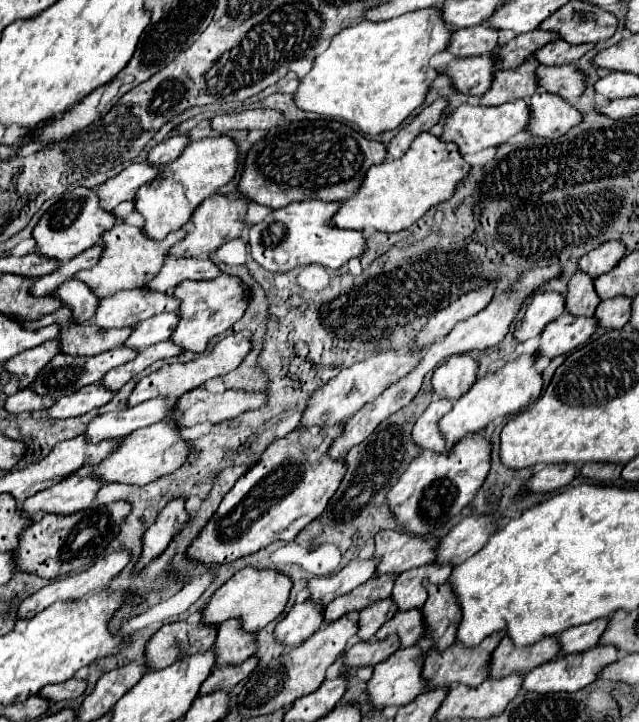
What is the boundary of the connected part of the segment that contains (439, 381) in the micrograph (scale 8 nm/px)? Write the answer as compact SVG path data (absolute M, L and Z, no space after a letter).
M455 355L433 371L431 385L435 399L457 401L475 383L477 361L471 355Z

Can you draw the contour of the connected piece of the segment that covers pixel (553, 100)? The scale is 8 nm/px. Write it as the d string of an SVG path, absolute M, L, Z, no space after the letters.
M537 91L531 97L531 125L527 131L539 137L561 137L571 127L583 121L583 113L569 105L563 97L547 91Z

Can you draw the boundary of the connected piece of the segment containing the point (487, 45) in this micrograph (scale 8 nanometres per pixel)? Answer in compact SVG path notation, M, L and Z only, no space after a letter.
M477 25L469 29L457 29L451 37L451 45L447 51L459 55L459 57L471 57L471 55L483 55L497 47L499 29Z

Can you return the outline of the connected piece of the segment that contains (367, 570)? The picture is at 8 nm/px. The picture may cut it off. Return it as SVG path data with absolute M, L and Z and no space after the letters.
M355 559L331 577L309 579L307 587L305 587L307 589L307 599L325 607L329 601L333 601L333 599L337 599L345 593L351 593L351 589L369 581L373 577L373 571L375 571L375 561Z

